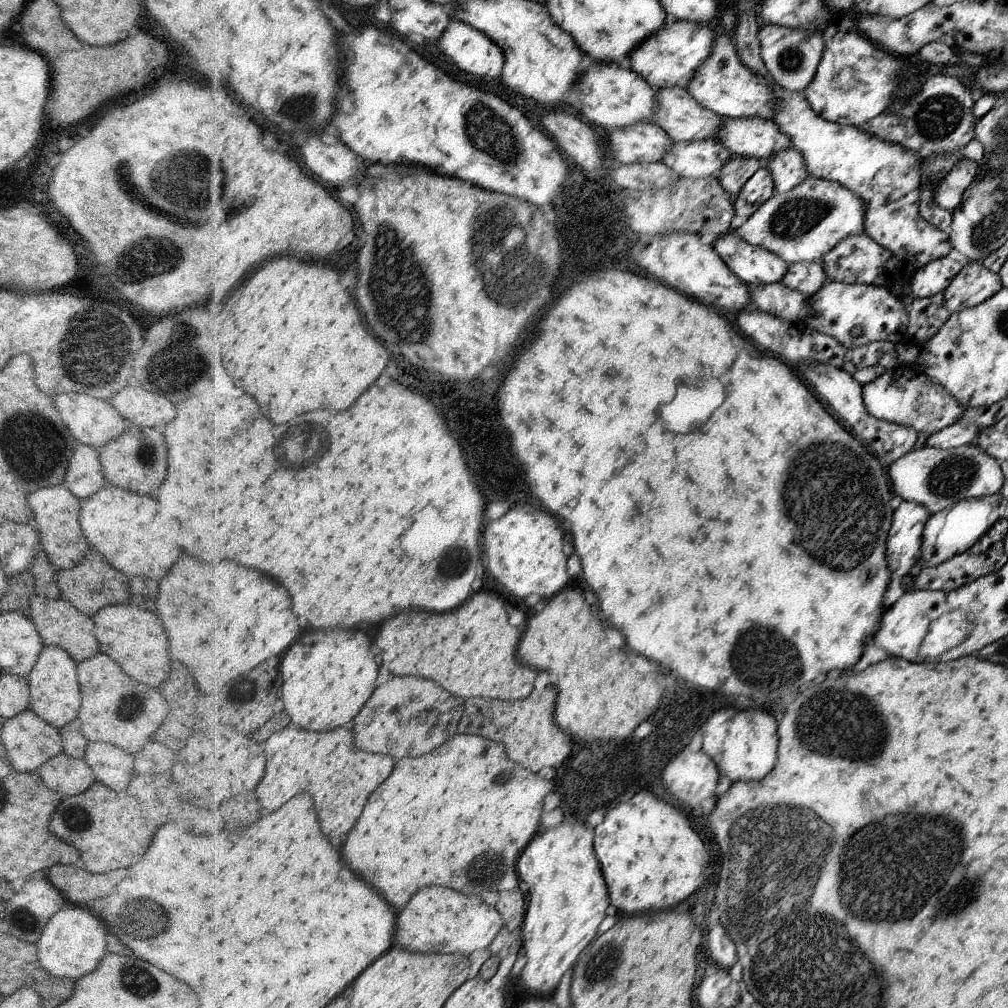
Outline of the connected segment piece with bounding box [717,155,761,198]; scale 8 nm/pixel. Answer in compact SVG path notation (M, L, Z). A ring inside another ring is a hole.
M733 155L722 166L717 179L720 181L722 188L733 198L760 167L761 163L756 158Z

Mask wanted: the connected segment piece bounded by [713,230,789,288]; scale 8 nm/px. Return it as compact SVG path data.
M733 230L719 237L713 247L730 270L751 288L780 282L789 272L789 263L780 255L742 240Z

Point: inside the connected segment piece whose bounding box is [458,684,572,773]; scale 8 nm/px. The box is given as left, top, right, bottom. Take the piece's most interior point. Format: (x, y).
(533, 740)

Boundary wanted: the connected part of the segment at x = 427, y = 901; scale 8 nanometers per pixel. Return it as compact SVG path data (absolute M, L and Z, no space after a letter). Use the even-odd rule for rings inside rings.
M430 886L422 890L400 913L396 943L422 954L470 955L476 949L488 948L496 934L505 927L501 913L496 912L491 905L478 902L474 896L466 896L442 886Z

